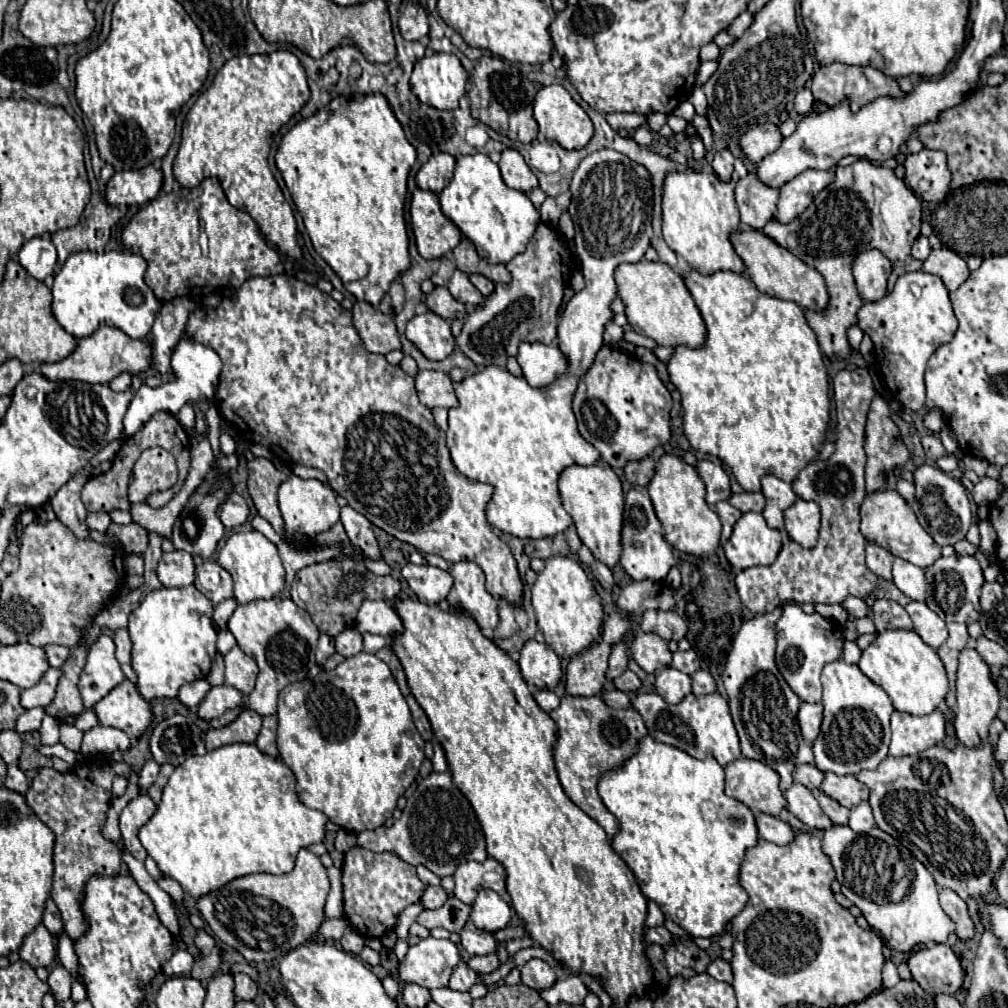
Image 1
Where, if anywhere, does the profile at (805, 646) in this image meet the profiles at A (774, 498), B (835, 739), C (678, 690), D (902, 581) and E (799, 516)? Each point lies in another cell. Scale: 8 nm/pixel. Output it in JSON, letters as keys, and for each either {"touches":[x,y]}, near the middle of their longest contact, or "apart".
{"A":"apart","B":{"touches":[820,677]},"C":"apart","D":"apart","E":"apart"}

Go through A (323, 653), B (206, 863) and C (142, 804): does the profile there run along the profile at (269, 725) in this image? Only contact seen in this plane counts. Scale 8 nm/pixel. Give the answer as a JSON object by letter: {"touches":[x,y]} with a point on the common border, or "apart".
{"A":"apart","B":{"touches":[263,753]},"C":"apart"}

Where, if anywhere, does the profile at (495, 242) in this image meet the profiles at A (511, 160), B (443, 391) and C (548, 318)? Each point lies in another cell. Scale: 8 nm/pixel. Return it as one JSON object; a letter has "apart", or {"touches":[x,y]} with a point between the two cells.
{"A":{"touches":[506,184]},"B":"apart","C":{"touches":[525,247]}}

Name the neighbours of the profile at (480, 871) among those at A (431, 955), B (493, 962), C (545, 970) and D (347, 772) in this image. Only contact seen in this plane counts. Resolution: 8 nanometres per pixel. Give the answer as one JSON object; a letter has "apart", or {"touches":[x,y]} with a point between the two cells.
{"A":"apart","B":"apart","C":"apart","D":"apart"}

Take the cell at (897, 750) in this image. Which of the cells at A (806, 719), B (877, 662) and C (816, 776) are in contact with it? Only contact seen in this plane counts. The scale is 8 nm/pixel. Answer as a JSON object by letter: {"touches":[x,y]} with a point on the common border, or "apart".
{"A":"apart","B":{"touches":[916,714]},"C":"apart"}

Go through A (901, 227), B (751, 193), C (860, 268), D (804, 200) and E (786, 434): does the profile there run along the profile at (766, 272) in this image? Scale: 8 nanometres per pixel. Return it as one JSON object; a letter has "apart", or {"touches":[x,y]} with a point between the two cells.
{"A":{"touches":[805,264]},"B":{"touches":[753,228]},"C":"apart","D":"apart","E":{"touches":[771,294]}}

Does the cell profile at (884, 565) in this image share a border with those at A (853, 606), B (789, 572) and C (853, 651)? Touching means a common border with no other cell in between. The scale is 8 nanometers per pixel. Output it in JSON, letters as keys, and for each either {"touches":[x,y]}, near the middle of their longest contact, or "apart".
{"A":"apart","B":{"touches":[870,570]},"C":"apart"}

